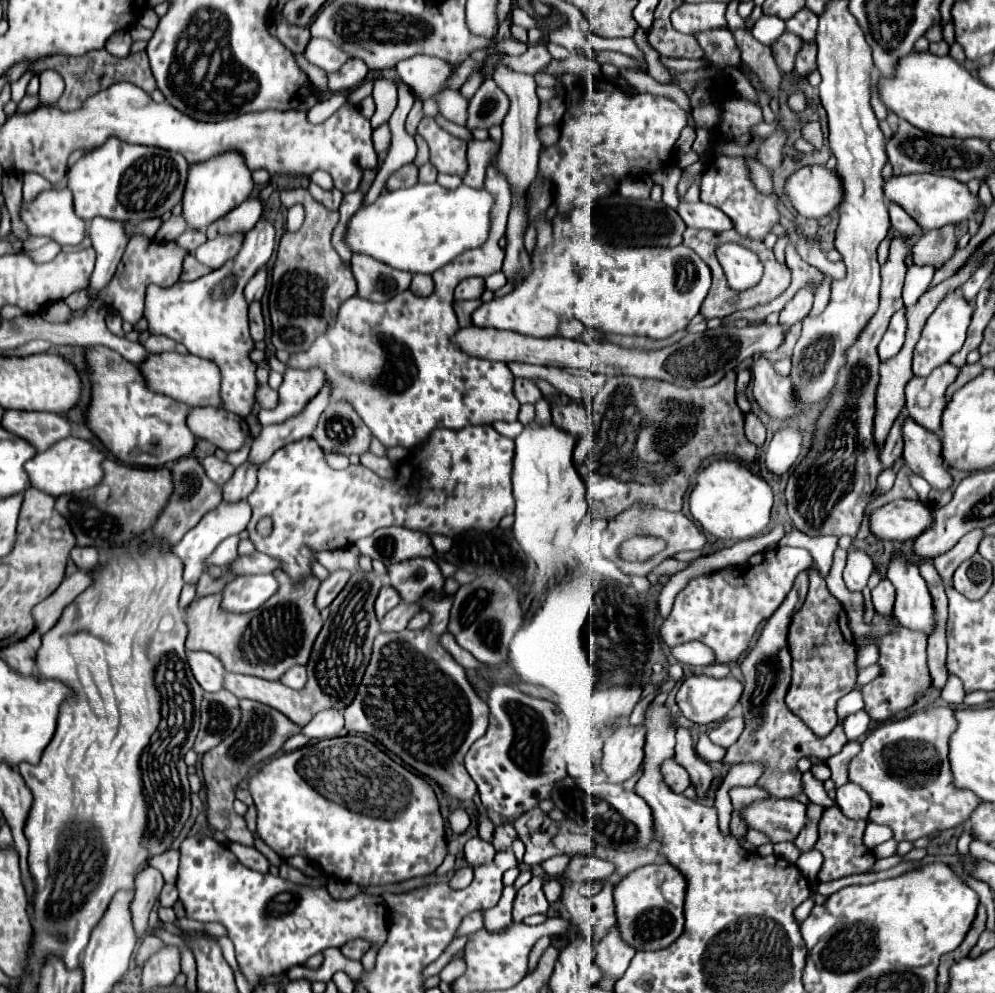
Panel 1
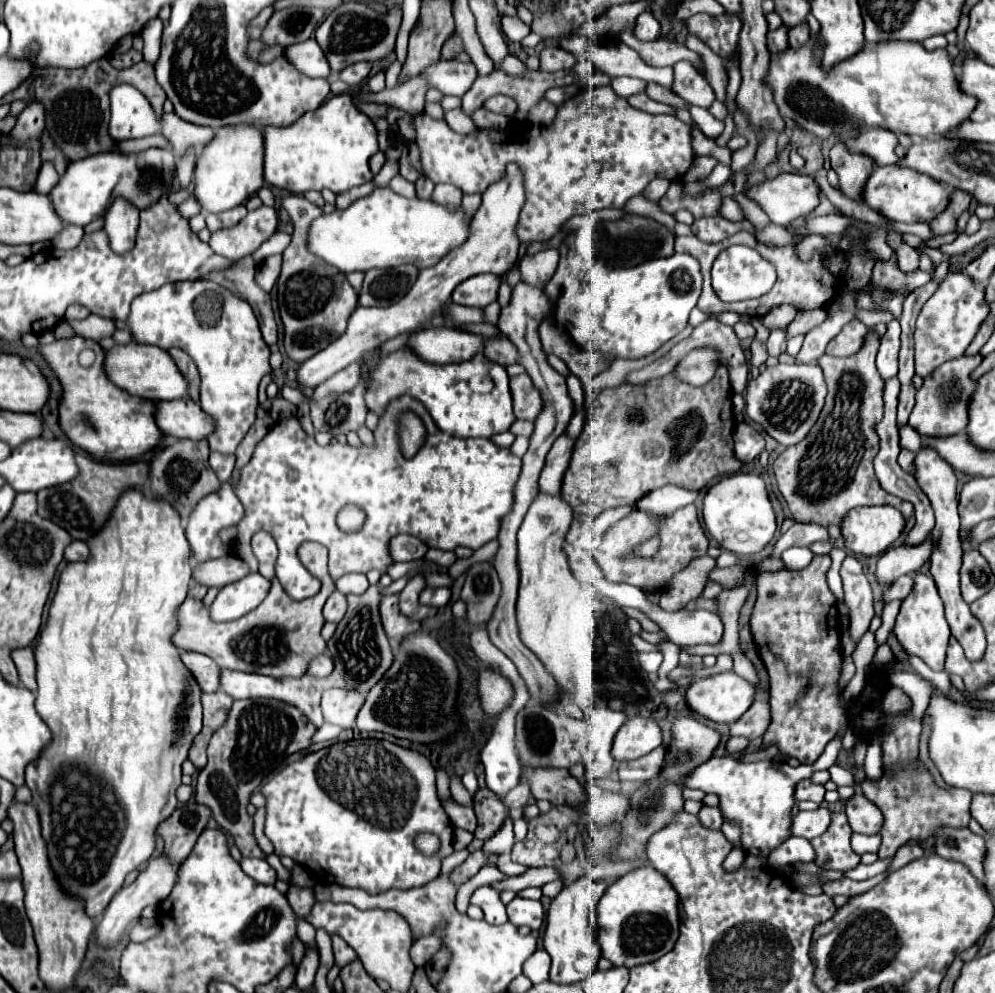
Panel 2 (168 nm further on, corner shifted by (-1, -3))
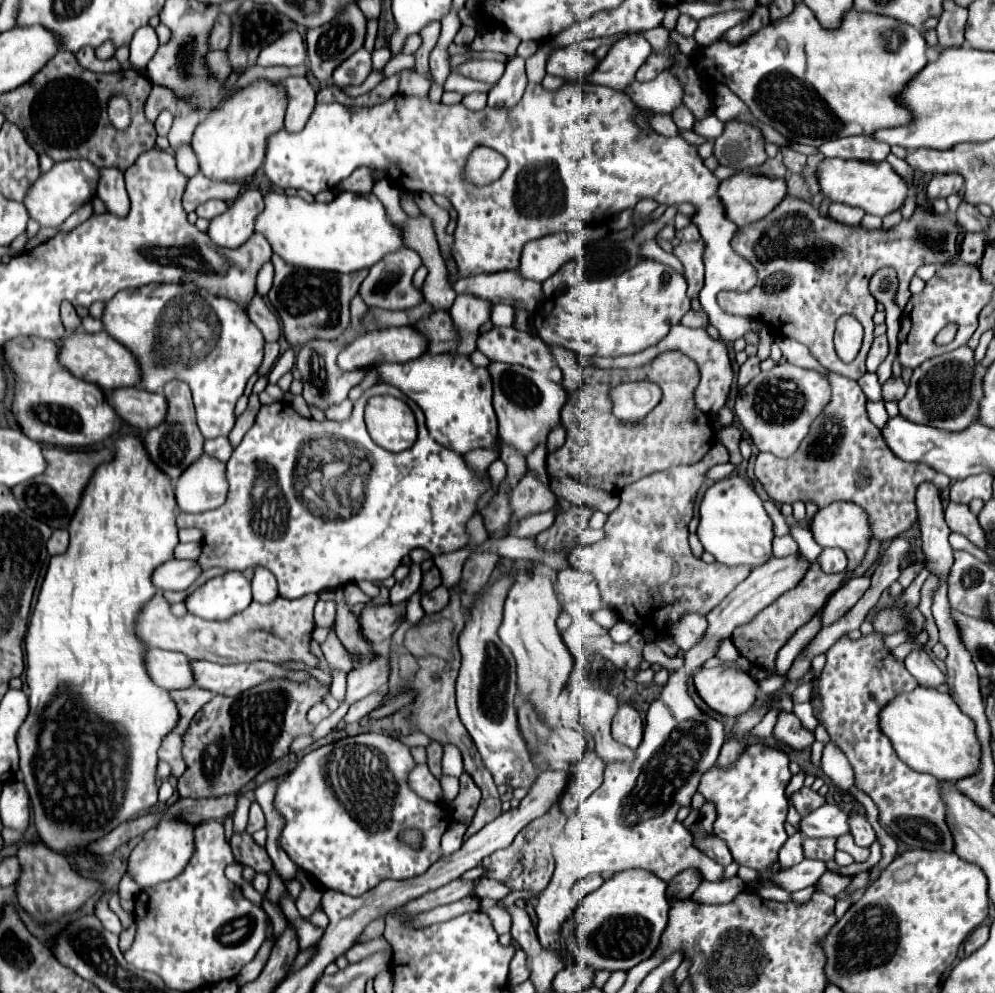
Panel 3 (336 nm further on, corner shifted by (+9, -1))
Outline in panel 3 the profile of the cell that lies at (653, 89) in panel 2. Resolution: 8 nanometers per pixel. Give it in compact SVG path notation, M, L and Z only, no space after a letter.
M681 103L681 105L677 107L677 111L673 111L673 121L679 125L679 129L691 129L693 123L695 123L695 117L693 117L693 113Z

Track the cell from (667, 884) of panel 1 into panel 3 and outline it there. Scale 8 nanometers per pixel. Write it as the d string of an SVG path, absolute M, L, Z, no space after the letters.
M629 869L607 879L597 891L583 897L571 917L571 931L563 933L565 947L593 969L629 971L649 959L659 947L661 933L667 927L667 883L653 873Z

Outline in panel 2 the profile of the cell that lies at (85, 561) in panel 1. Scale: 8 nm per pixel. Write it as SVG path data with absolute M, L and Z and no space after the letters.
M71 541L65 549L65 559L67 561L79 561L79 559L87 559L89 555L89 547L85 541Z

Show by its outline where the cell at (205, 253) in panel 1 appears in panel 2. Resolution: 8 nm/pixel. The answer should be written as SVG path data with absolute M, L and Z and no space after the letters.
M261 205L249 211L237 225L211 233L211 249L231 261L251 255L277 229L277 213L273 207Z

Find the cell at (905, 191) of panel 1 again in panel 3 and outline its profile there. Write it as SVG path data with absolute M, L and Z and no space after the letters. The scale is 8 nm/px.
M825 159L819 165L817 175L819 175L821 191L827 197L831 197L831 201L859 207L869 215L885 217L893 211L903 209L903 203L907 201L907 179L897 175L887 161L871 163L871 161L853 161L853 159Z

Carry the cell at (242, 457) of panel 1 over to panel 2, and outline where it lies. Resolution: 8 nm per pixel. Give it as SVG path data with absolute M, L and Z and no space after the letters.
M179 281L171 285L163 285L151 293L137 295L131 303L129 331L137 343L147 343L169 351L171 347L183 349L197 365L201 375L201 409L213 419L215 431L207 437L211 451L219 453L235 453L237 445L249 431L255 421L257 409L257 387L263 375L271 373L269 365L269 345L263 341L257 317L247 301L237 299L225 287L219 287L213 281Z

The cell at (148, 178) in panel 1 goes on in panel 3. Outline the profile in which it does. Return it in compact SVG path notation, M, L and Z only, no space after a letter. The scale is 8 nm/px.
M69 159L69 161L55 163L51 171L39 175L39 179L33 183L33 187L29 189L23 201L31 219L39 221L41 227L59 227L71 213L75 213L81 205L91 201L97 189L99 173L101 169L97 169L91 161L85 159Z

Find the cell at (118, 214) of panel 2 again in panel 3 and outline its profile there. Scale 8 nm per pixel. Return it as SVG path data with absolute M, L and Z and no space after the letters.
M101 169L101 181L97 187L97 197L105 203L107 213L117 217L127 217L129 197L123 183L123 173L119 169Z

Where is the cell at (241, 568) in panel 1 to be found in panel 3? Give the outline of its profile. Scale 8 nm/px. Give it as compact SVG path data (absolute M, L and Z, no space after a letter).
M167 561L163 563L159 569L155 569L153 575L153 583L161 589L161 591L185 591L191 587L191 583L197 581L197 577L201 575L201 567L197 565L197 561Z

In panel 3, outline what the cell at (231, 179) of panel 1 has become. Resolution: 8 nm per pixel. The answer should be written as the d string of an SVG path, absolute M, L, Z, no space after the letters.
M253 81L237 91L235 97L225 101L217 111L209 111L197 125L191 141L191 149L199 159L199 173L221 183L243 183L253 177L263 165L267 137L283 127L285 105L285 93L279 87L269 85L267 81Z

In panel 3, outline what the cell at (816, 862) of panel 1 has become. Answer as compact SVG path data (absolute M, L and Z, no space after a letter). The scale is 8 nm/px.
M795 833L791 835L785 845L781 847L781 853L779 853L779 861L783 865L797 865L803 861L803 851L801 851L801 841L803 841L803 835L801 833Z

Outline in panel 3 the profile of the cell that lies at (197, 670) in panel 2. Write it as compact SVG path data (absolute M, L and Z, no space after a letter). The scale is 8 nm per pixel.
M147 649L145 653L147 671L151 679L163 689L189 689L195 685L191 659L183 653L163 651L163 649Z

